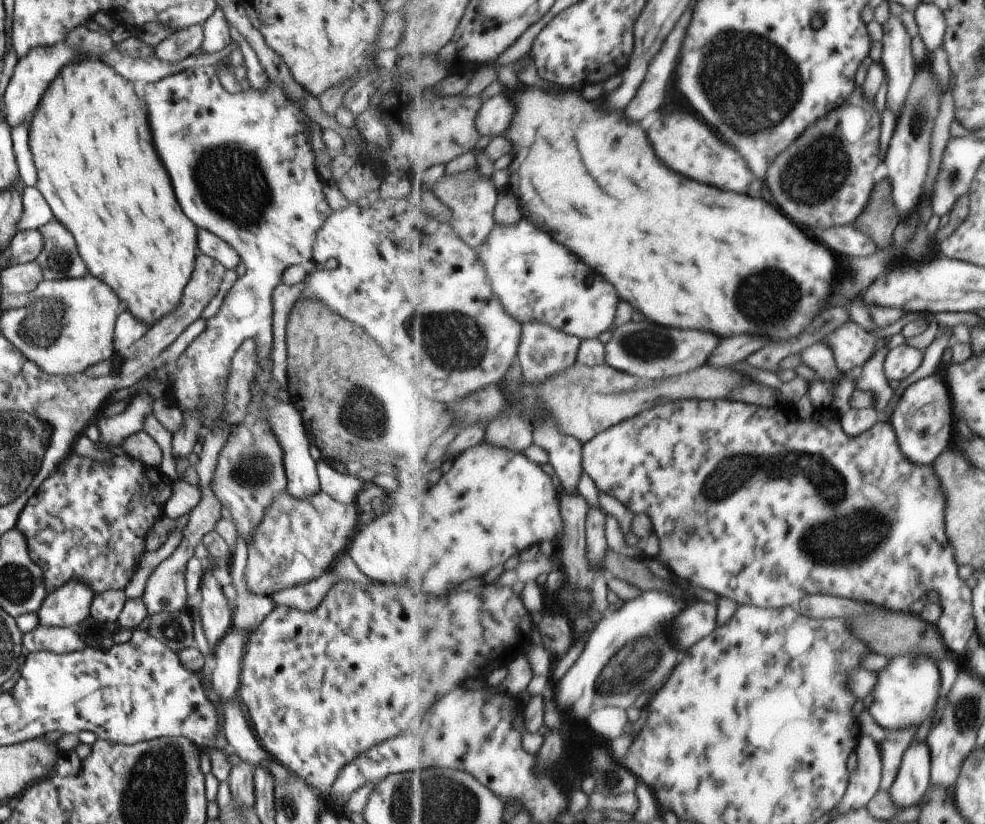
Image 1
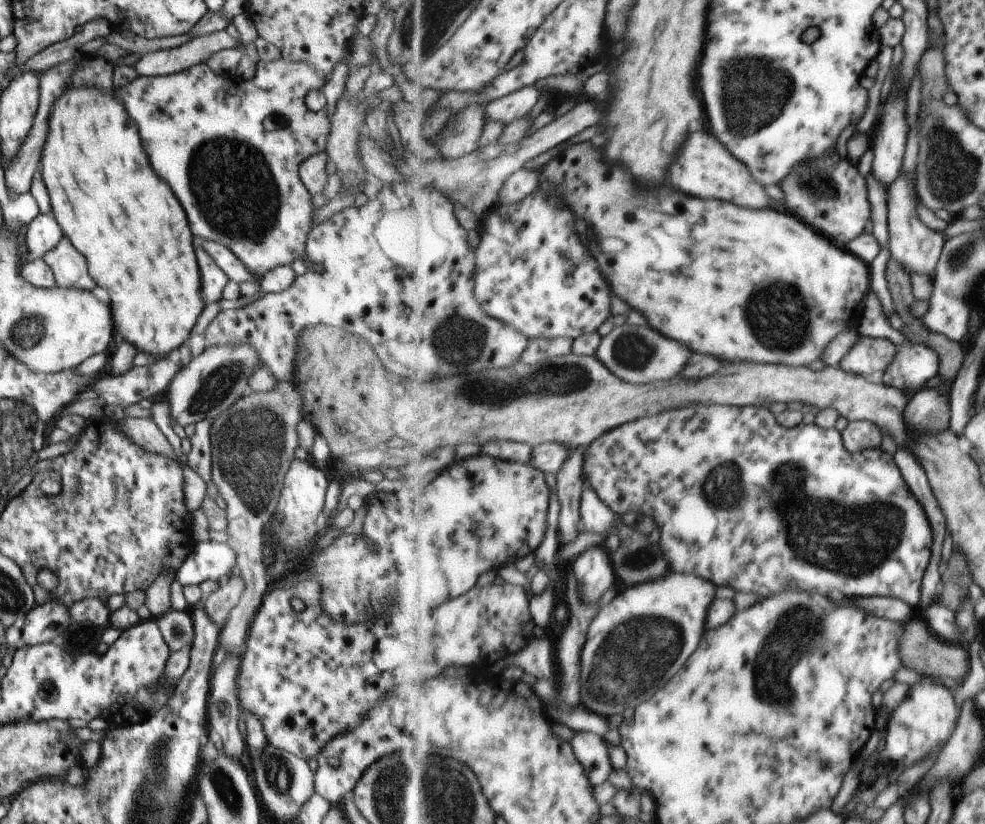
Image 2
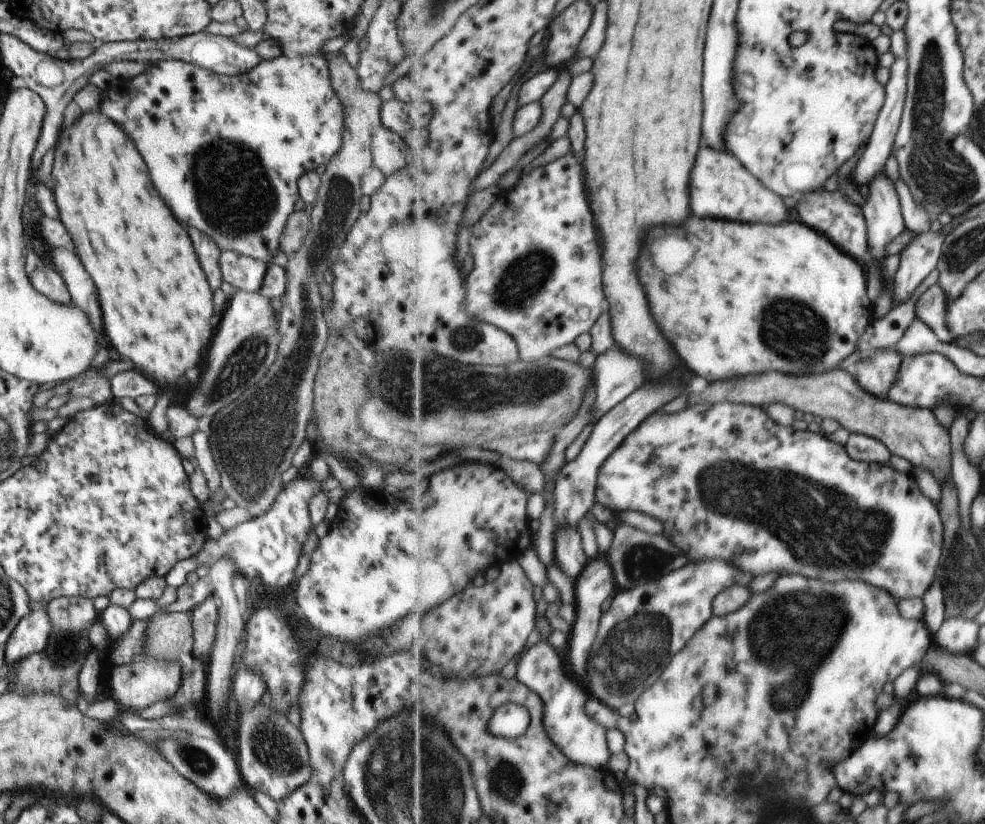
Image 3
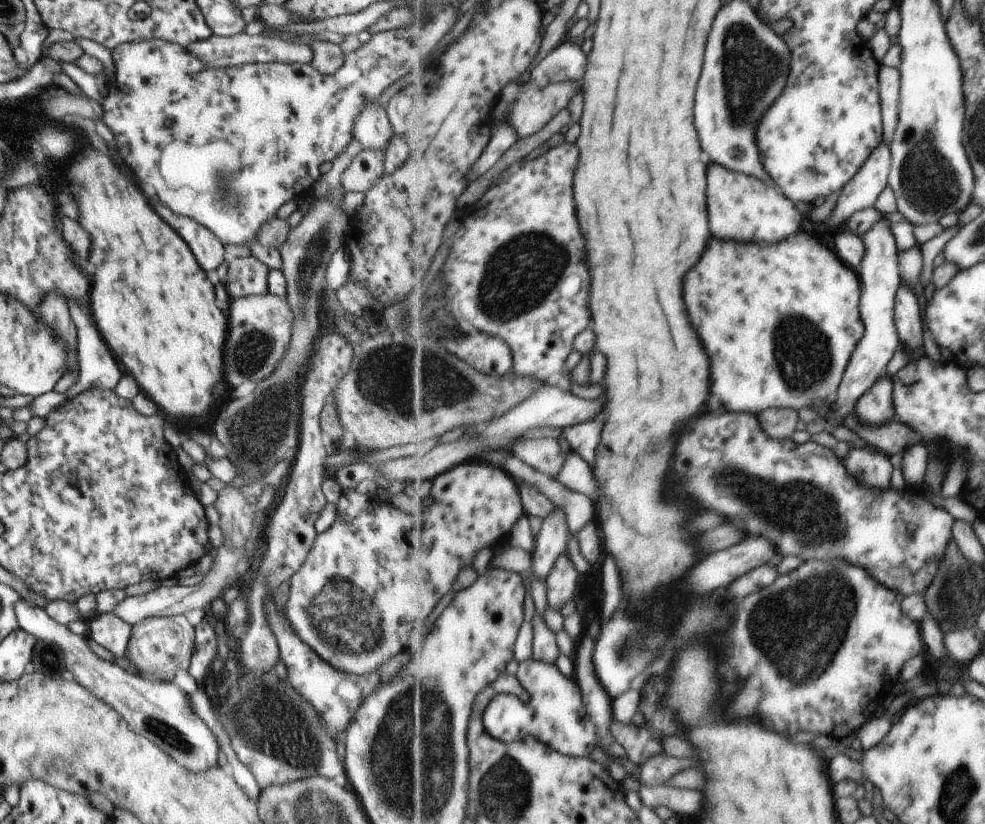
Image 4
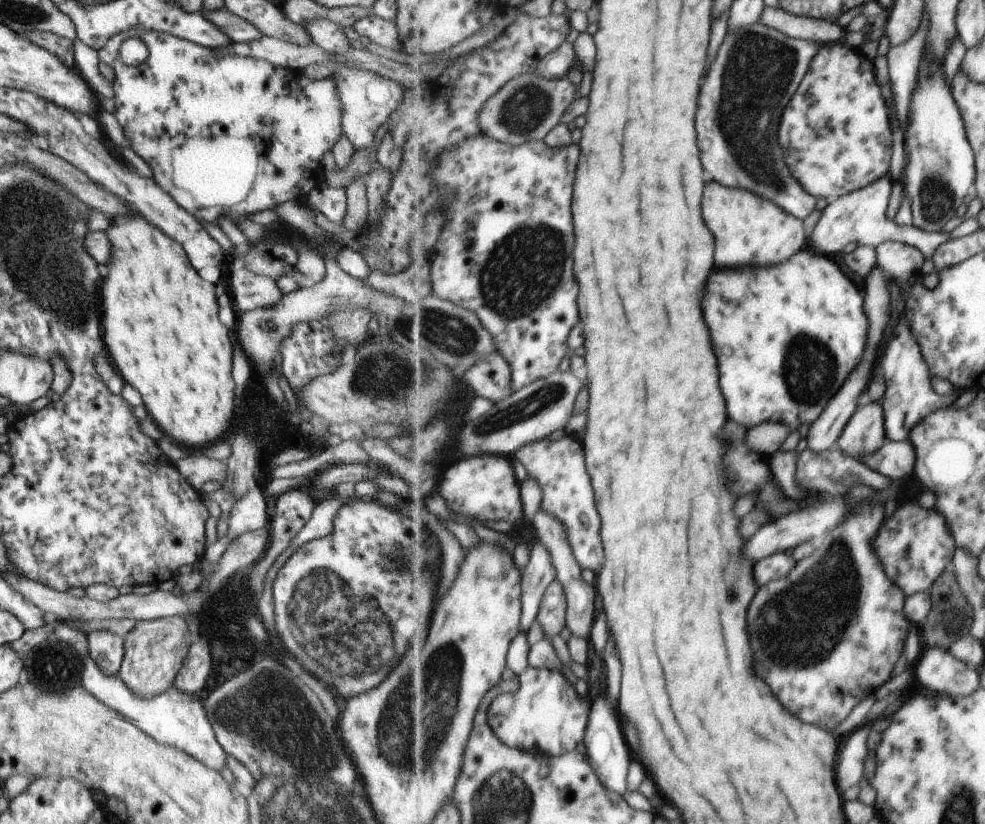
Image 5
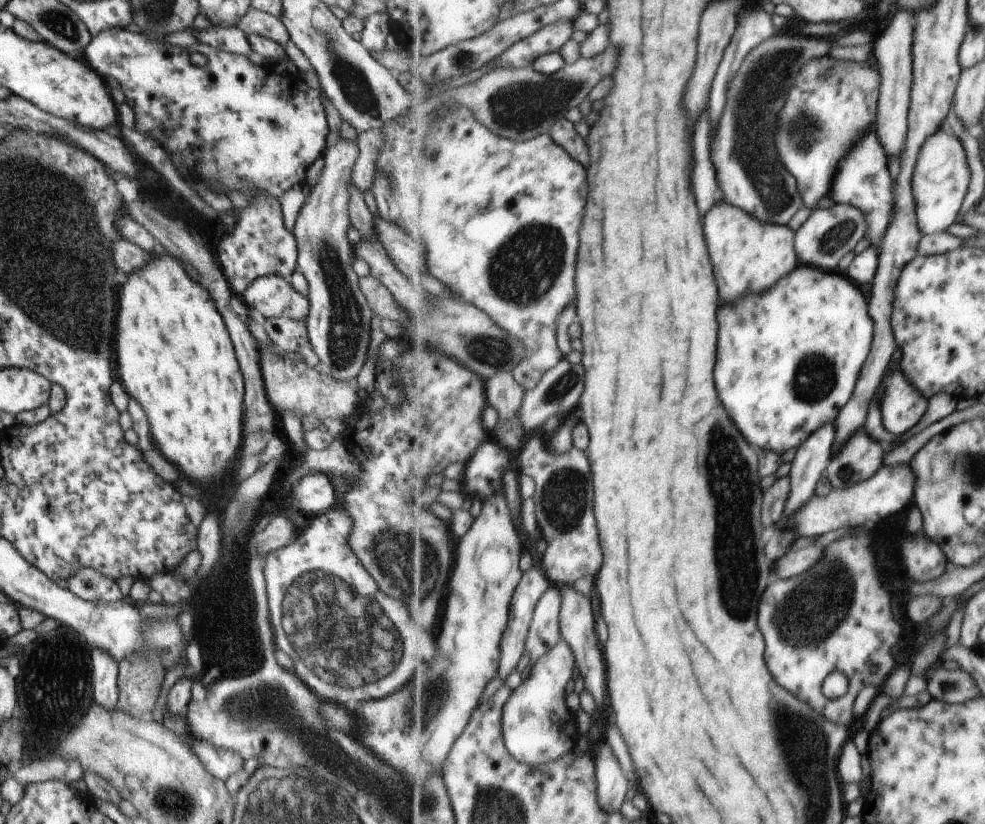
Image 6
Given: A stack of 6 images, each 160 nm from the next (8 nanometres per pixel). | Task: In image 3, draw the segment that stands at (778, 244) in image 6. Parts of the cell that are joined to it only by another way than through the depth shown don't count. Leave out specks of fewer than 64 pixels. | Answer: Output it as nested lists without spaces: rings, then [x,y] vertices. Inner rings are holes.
[[[709,146],[701,148],[697,154],[697,166],[693,168],[693,212],[701,218],[727,218],[727,220],[743,220],[743,222],[767,222],[781,224],[787,220],[785,200],[765,188],[759,179],[736,156],[721,150],[709,150]]]

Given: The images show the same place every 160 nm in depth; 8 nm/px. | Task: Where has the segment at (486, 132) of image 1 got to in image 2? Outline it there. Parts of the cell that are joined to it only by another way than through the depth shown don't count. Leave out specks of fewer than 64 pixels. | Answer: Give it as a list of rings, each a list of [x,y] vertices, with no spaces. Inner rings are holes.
[[[533,86],[512,92],[503,98],[491,101],[485,109],[486,118],[488,122],[511,124],[527,116],[539,102],[539,96],[541,92]]]

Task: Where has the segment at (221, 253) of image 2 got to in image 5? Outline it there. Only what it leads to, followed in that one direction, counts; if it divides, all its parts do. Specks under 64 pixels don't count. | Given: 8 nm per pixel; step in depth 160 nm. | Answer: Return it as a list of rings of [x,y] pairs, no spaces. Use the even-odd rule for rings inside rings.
[[[244,268],[231,269],[229,286],[231,286],[229,290],[231,304],[238,312],[265,309],[276,305],[283,297],[274,279]]]

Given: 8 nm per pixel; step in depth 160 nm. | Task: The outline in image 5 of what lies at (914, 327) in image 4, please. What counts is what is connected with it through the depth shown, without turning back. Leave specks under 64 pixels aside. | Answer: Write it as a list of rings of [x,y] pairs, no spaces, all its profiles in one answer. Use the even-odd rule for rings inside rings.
[[[905,316],[898,320],[896,327],[886,342],[884,354],[879,364],[880,368],[887,374],[889,388],[885,396],[884,407],[887,410],[887,434],[891,440],[909,440],[911,428],[921,422],[929,412],[935,412],[937,408],[950,405],[962,390],[955,388],[950,395],[939,395],[933,390],[933,384],[929,380],[929,366],[921,354],[921,348],[915,340],[915,335],[909,328],[909,321]]]

